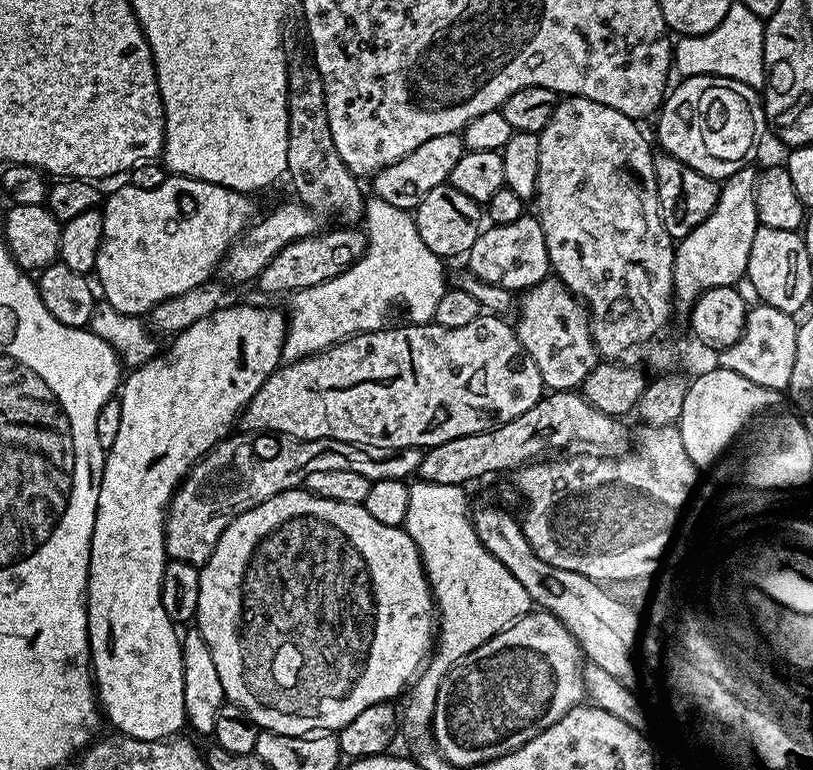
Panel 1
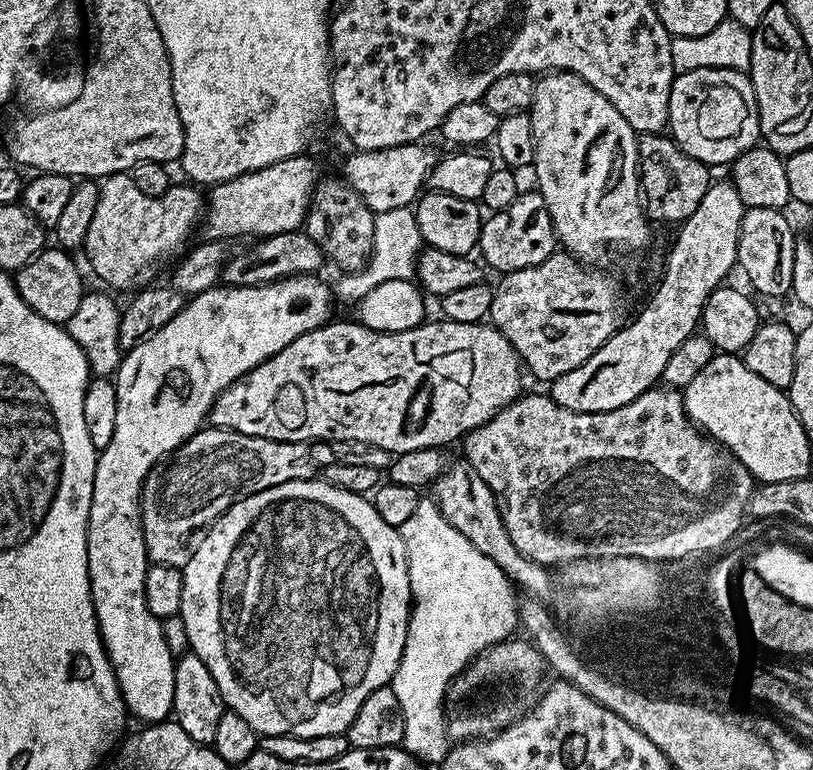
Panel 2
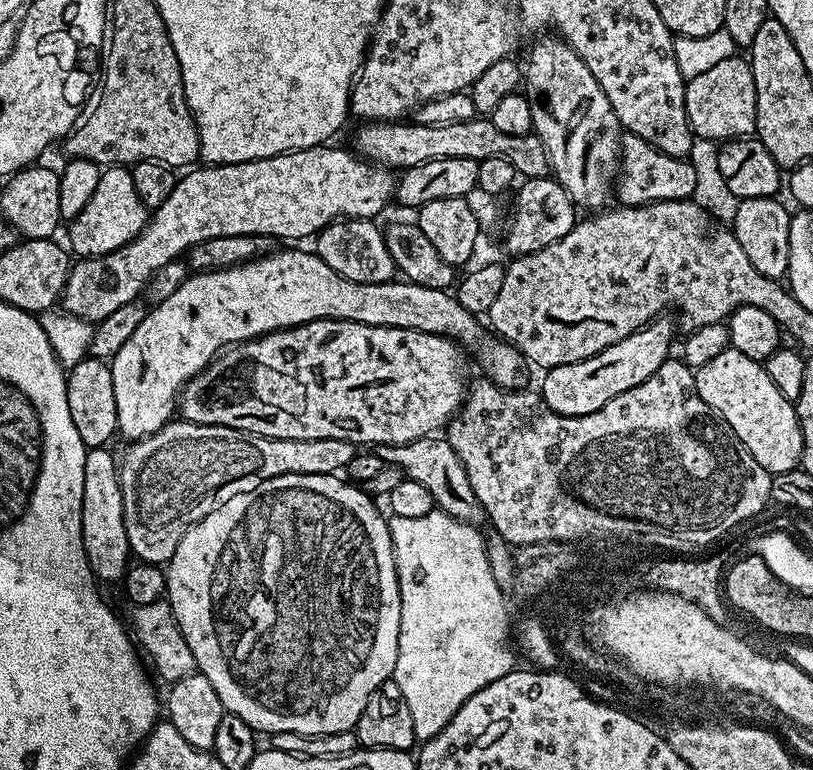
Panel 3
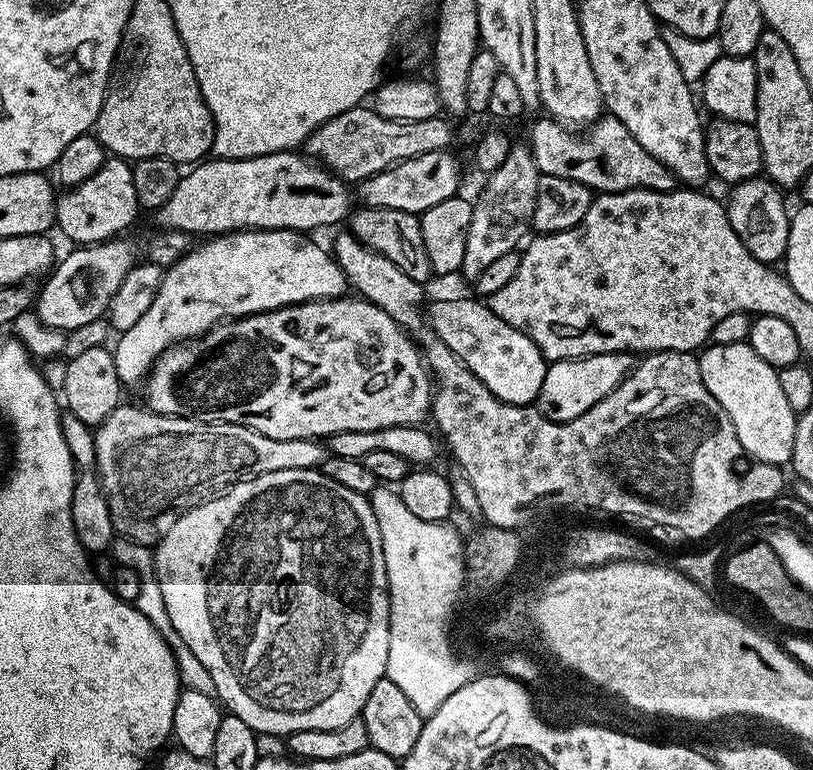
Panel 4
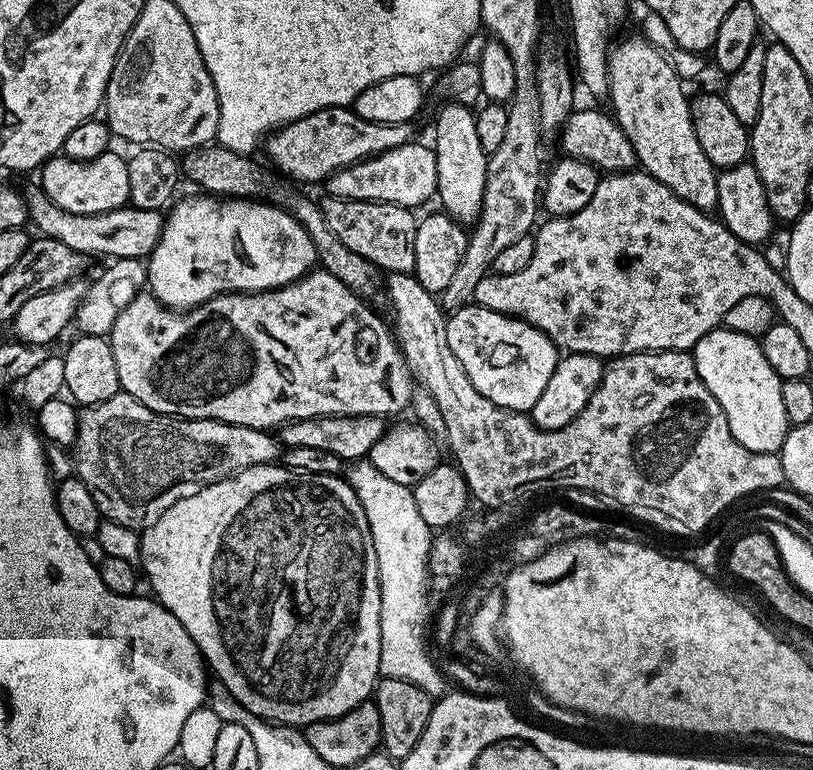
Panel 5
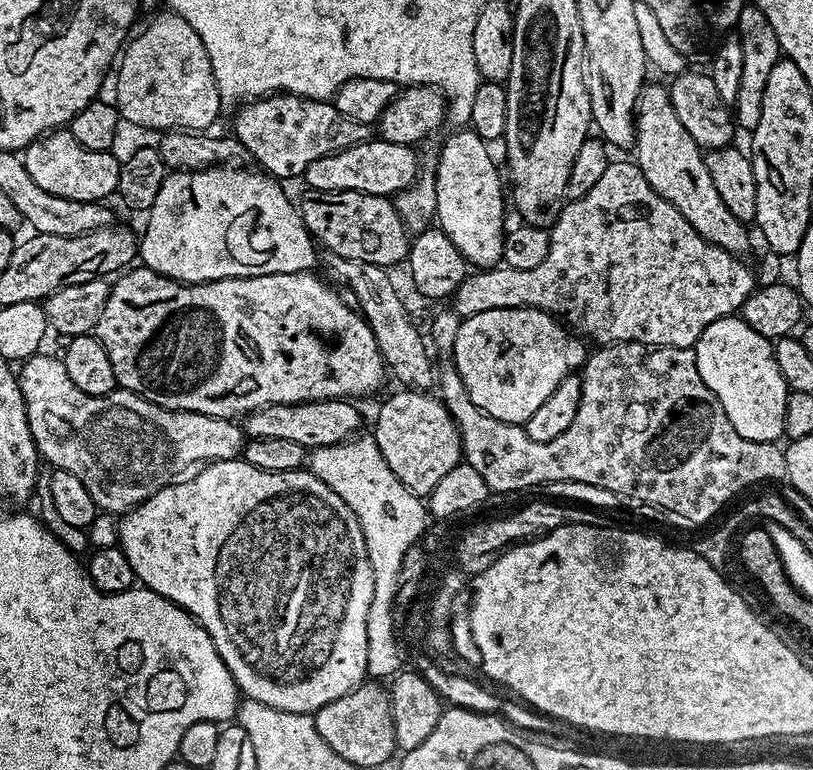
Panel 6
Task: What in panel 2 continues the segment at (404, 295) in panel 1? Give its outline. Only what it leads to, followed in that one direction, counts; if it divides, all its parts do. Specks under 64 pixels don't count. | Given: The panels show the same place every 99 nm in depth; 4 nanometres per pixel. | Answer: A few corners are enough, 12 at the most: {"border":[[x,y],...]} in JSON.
{"border":[[411,207],[377,213],[368,263],[333,283],[359,303],[375,286],[415,277],[423,247]]}

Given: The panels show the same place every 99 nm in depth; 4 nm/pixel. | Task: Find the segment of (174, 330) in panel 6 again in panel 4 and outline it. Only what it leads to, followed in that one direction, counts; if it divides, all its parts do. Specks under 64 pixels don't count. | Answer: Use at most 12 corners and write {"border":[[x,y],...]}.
{"border":[[308,300],[172,345],[163,416],[275,440],[423,425],[377,304]]}

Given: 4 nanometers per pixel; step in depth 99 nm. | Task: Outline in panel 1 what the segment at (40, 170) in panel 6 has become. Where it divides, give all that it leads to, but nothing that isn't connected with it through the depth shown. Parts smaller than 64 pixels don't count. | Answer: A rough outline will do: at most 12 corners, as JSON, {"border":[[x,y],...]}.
{"border":[[175,174],[102,204],[103,303],[209,283],[251,195]]}

